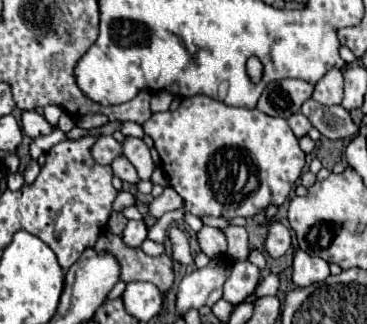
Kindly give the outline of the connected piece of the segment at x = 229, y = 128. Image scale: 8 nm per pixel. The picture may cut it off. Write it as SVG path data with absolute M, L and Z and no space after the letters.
M206 95L184 97L176 111L154 113L144 125L144 133L154 139L154 147L162 159L162 169L174 187L174 191L184 199L184 207L164 214L148 231L147 238L163 243L167 230L173 221L184 219L184 211L194 213L196 217L212 215L212 217L254 217L264 211L266 205L282 205L292 191L294 181L300 177L302 167L306 163L306 155L298 145L292 129L286 119L270 117L258 109L230 107L222 101L216 101Z

